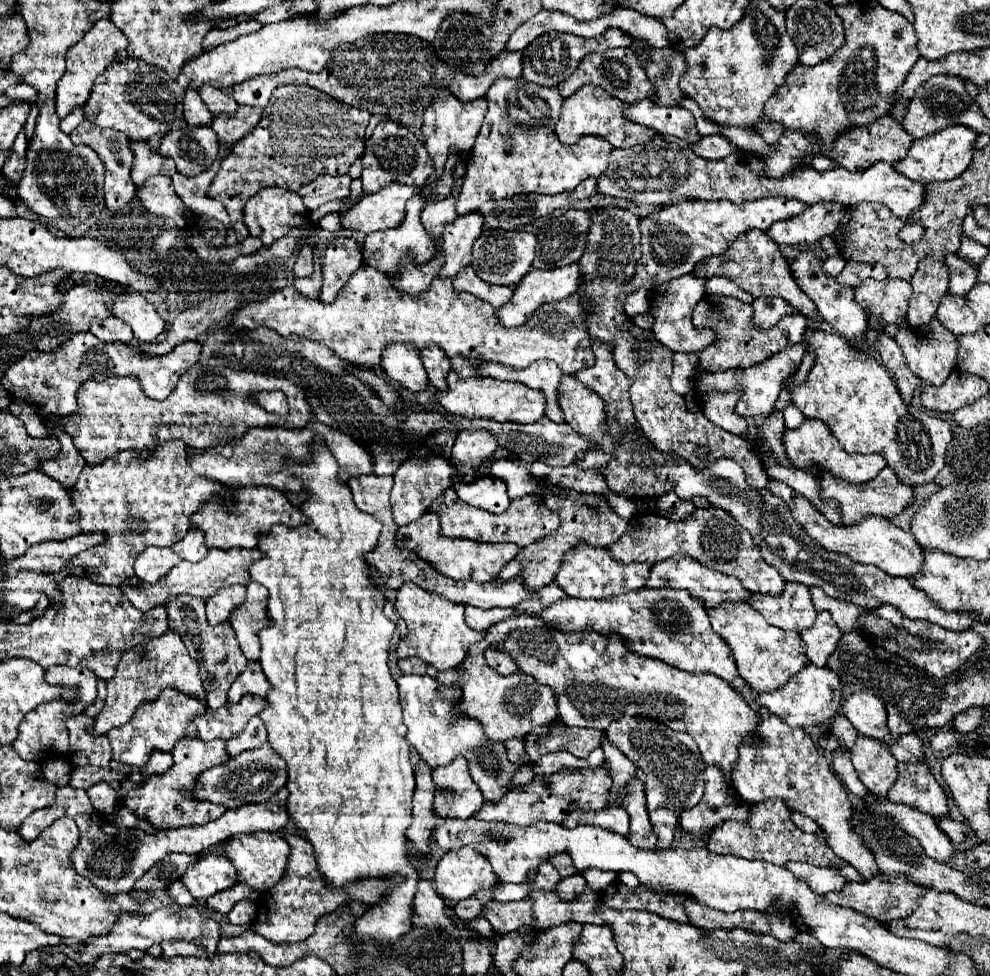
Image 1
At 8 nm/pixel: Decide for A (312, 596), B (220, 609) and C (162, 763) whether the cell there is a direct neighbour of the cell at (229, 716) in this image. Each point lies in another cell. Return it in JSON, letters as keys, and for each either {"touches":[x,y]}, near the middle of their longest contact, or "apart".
{"A":{"touches":[264,707]},"B":"apart","C":"apart"}

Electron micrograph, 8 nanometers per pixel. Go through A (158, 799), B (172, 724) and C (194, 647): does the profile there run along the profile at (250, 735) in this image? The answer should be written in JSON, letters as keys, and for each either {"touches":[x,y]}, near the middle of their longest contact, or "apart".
{"A":{"touches":[226,751]},"B":"apart","C":"apart"}

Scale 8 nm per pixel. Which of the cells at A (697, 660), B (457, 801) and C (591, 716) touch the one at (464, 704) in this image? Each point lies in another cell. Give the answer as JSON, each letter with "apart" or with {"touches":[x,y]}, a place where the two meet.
{"A":{"touches":[543,620]},"B":"apart","C":{"touches":[544,685]}}

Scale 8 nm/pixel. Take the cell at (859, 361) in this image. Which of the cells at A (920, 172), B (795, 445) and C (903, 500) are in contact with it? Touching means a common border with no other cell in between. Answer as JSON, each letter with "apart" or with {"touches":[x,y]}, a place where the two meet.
{"A":"apart","B":{"touches":[841,445]},"C":{"touches":[897,477]}}

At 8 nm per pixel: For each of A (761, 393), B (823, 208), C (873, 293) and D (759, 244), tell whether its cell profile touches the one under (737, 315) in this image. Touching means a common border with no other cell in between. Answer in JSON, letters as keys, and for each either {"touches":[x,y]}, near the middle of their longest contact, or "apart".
{"A":{"touches":[756,363]},"B":"apart","C":"apart","D":{"touches":[801,313]}}

